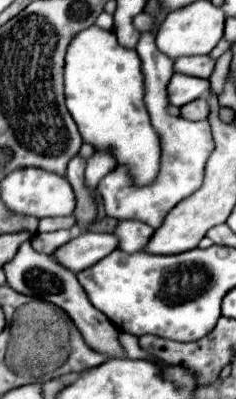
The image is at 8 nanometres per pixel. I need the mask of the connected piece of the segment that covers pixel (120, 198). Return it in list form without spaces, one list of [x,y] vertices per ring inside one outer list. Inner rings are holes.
[[[141,33],[141,39],[137,43],[137,53],[143,61],[143,73],[145,73],[145,87],[147,87],[145,105],[151,115],[153,127],[157,129],[157,133],[161,133],[161,147],[163,147],[161,173],[155,179],[155,183],[151,183],[147,187],[135,187],[135,185],[131,185],[131,179],[125,173],[125,169],[113,169],[109,175],[105,175],[99,181],[97,189],[103,197],[105,211],[109,217],[119,219],[119,221],[137,219],[137,221],[143,221],[143,223],[151,225],[153,229],[157,229],[157,227],[161,227],[167,213],[179,201],[183,201],[185,197],[189,197],[203,185],[205,163],[207,163],[209,155],[213,153],[215,145],[213,145],[213,137],[211,137],[211,129],[209,129],[207,121],[195,123],[195,121],[187,121],[187,119],[169,115],[167,85],[174,74],[173,61],[157,49],[153,33]]]

